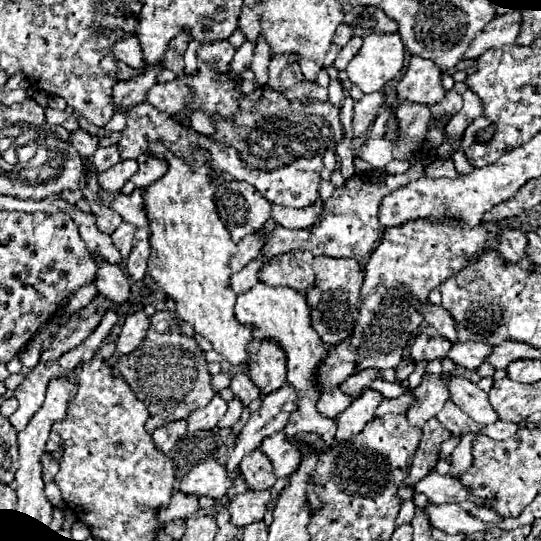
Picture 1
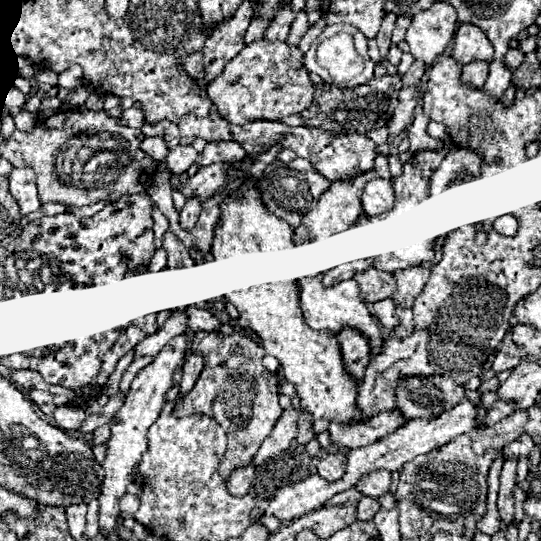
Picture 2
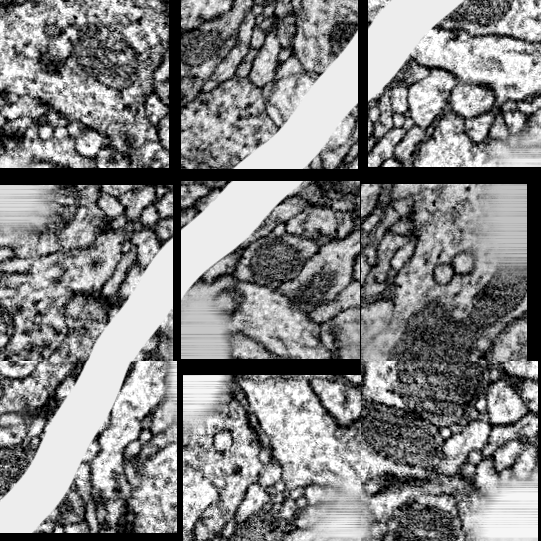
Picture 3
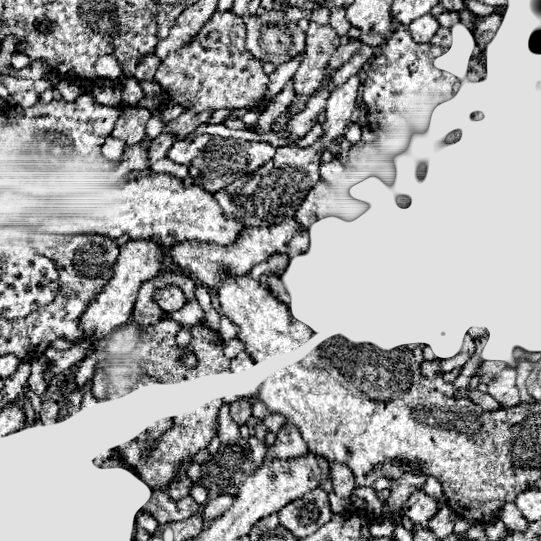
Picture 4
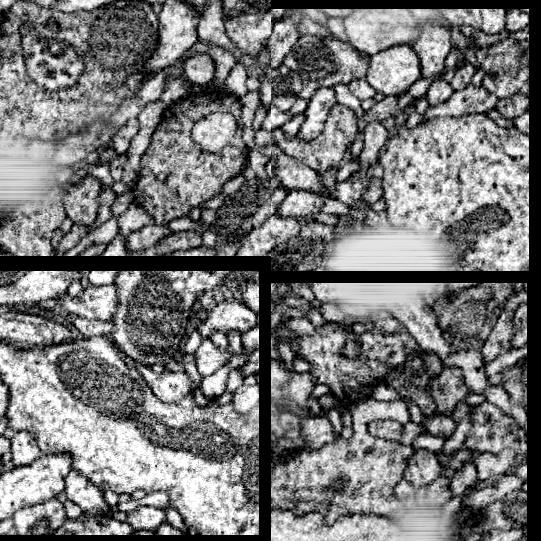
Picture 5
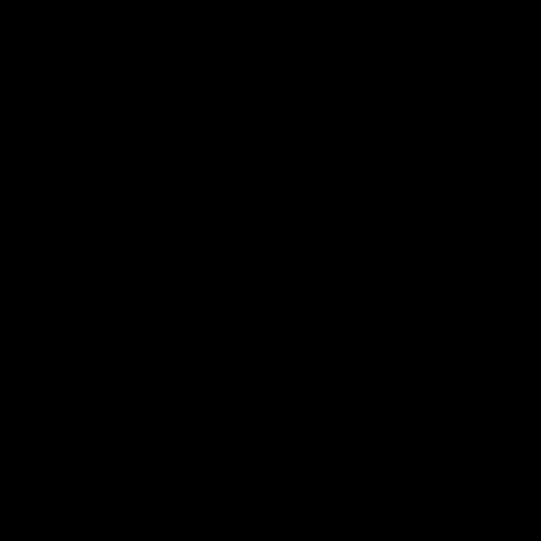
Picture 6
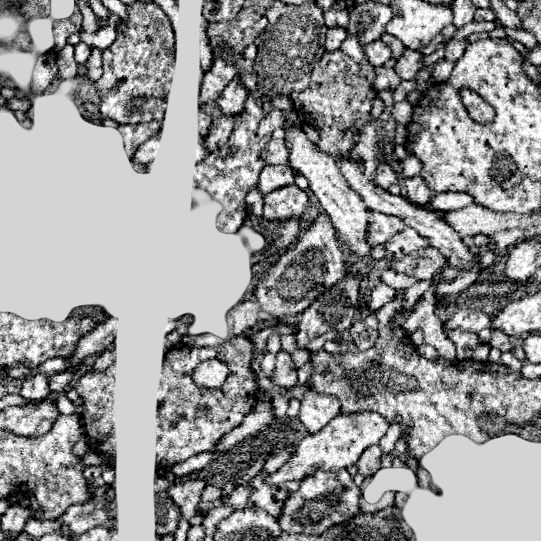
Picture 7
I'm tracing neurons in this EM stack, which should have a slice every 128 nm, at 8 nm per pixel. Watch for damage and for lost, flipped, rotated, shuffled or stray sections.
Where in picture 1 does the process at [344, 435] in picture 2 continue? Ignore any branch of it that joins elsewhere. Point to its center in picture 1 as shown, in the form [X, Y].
[334, 401]

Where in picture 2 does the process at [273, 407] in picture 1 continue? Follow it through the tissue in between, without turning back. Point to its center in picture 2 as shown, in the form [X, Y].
[467, 307]

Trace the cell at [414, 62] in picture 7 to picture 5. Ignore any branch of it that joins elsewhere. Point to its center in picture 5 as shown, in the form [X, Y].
[376, 134]

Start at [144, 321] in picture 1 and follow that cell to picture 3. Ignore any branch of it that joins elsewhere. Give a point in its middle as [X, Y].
[163, 417]

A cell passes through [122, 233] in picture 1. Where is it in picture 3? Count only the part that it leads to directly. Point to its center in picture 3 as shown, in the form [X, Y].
[149, 246]

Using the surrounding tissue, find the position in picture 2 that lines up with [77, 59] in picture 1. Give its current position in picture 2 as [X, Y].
[128, 61]

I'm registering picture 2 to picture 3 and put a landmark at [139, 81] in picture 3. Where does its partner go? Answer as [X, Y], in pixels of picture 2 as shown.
[194, 48]

